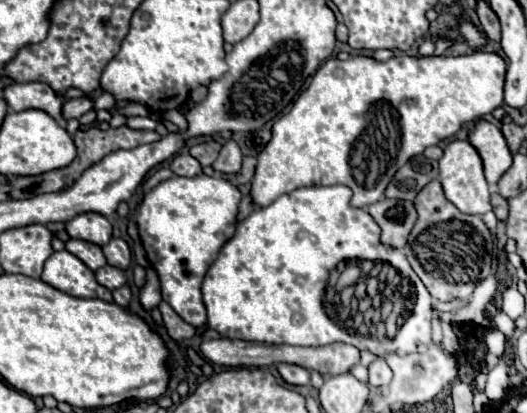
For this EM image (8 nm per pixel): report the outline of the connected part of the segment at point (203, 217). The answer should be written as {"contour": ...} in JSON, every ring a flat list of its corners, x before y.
{"contour":[[179,177,159,183,151,189,137,211,139,235,149,259,161,281,163,299,173,311,193,327,207,325,205,305,201,301,201,279,217,259,219,249,235,235,241,191,221,177]]}

